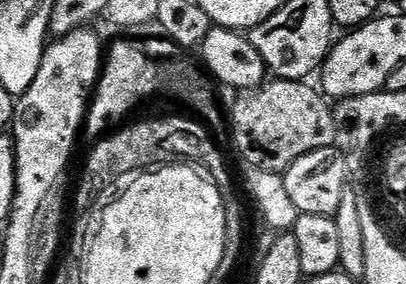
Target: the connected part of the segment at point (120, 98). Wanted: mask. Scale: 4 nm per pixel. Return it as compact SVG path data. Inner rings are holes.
M116 42L109 50L107 47L106 61L94 87L94 97L86 111L86 134L92 140L99 139L105 132L123 123L135 106L140 106L151 98L169 98L172 102L181 102L188 109L185 111L189 115L203 122L209 131L216 132L223 122L225 125L226 118L225 115L224 118L220 115L220 106L216 103L209 75L199 65L196 66L191 66L188 62L175 62L172 58L155 58L132 42Z

